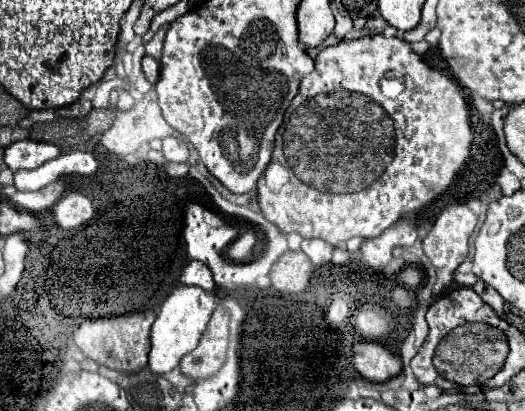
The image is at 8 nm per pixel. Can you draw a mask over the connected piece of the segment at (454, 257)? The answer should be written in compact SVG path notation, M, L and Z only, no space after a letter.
M454 204L454 206L448 206L440 212L440 216L434 222L434 228L424 238L424 252L438 270L438 280L436 280L436 286L434 286L434 294L440 294L446 286L450 286L454 270L466 260L468 238L474 232L476 222L478 222L478 218L474 216L474 212L466 204Z

